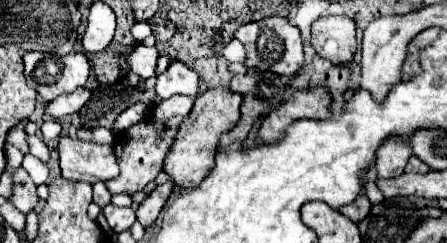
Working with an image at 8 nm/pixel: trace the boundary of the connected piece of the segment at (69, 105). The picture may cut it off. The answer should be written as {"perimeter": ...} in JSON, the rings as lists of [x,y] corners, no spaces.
{"perimeter":[[[79,87],[79,89],[75,89],[75,93],[57,97],[55,101],[47,103],[45,115],[53,117],[53,119],[61,119],[61,117],[65,117],[65,115],[79,113],[79,109],[89,101],[89,97],[91,97],[91,91],[85,89],[85,87]]]}

